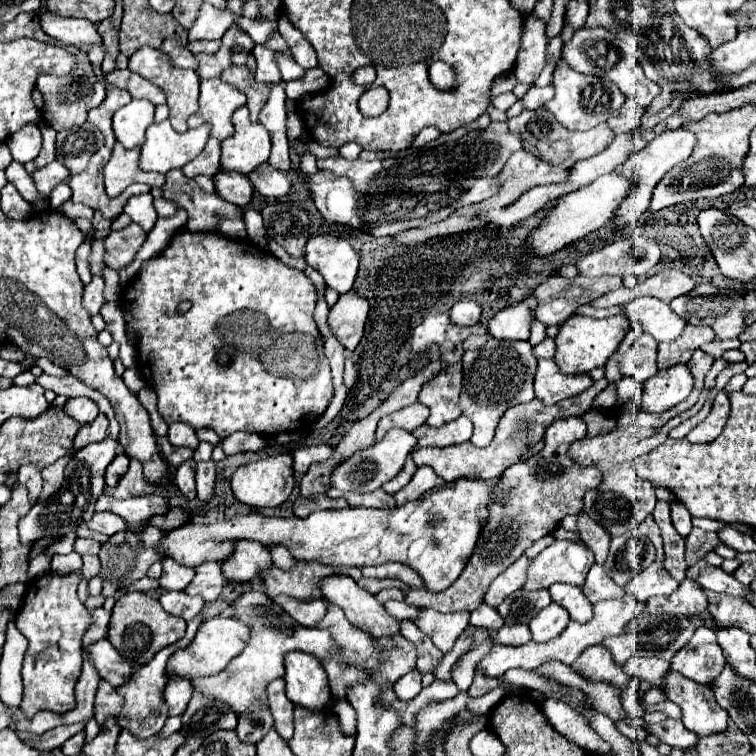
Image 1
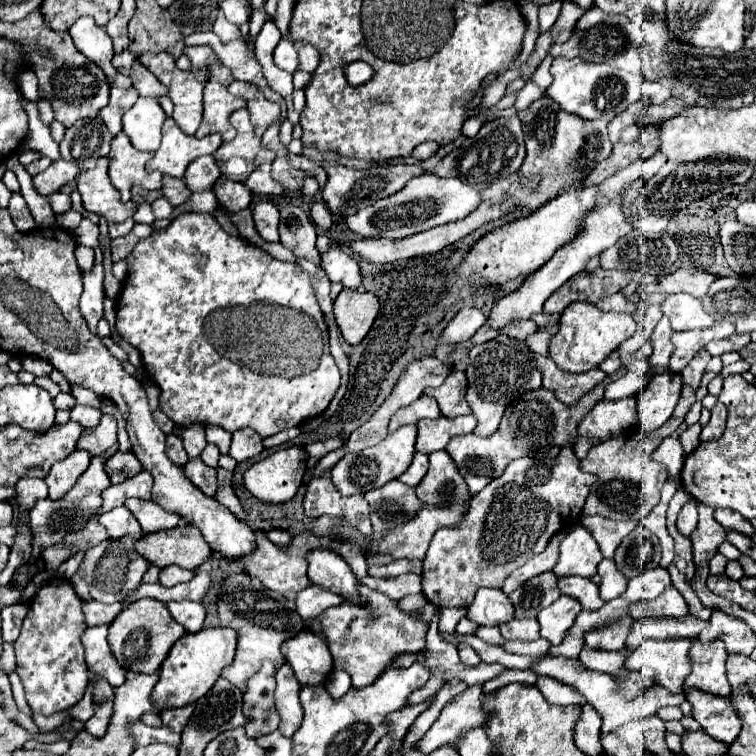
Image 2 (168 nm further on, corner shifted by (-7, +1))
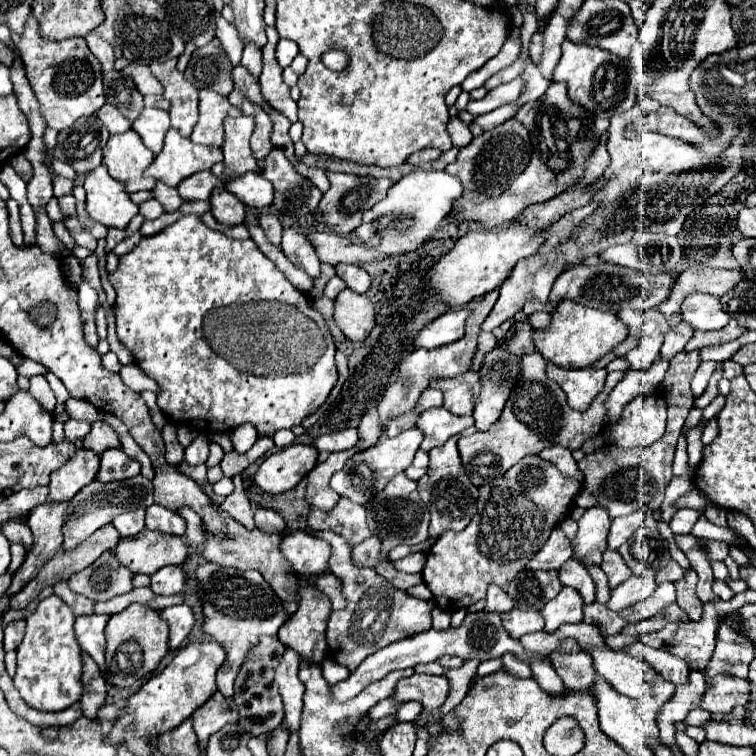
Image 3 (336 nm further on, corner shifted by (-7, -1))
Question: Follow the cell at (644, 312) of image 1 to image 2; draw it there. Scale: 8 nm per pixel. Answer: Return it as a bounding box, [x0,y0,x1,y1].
[661,294,713,332]

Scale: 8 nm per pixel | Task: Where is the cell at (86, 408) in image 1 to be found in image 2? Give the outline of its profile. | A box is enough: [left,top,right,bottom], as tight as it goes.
[71,404,103,428]

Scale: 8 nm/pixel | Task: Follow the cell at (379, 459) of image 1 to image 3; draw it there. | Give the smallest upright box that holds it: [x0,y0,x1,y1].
[331,428,423,504]

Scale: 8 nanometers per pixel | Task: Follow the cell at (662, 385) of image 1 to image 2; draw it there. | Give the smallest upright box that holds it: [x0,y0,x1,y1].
[639,372,683,432]

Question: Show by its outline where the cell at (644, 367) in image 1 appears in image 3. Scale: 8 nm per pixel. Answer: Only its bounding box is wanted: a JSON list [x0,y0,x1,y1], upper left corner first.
[661,322,693,358]

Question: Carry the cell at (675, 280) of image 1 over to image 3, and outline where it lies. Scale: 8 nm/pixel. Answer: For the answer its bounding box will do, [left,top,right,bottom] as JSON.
[659,268,741,324]

